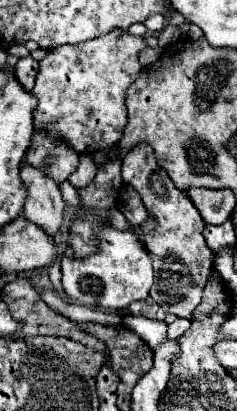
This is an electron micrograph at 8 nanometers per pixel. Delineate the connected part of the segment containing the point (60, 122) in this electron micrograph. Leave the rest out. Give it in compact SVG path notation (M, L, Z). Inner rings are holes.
M110 31L96 39L88 39L76 45L60 45L46 53L40 61L40 71L36 75L36 85L30 91L38 99L34 111L34 131L46 133L52 139L66 141L76 153L90 155L100 149L108 149L120 141L126 125L126 89L140 77L142 65L138 55L146 49L144 37L134 37L128 31Z

